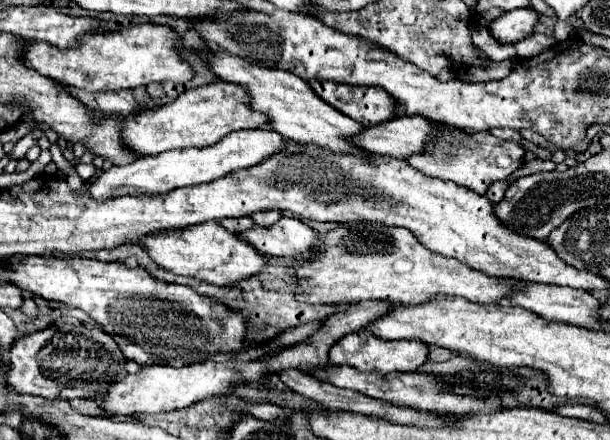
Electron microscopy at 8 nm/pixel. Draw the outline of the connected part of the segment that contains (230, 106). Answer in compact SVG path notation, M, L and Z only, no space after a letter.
M213 82L177 96L173 102L127 118L121 128L121 144L137 156L155 156L173 148L205 148L235 130L269 128L267 116L251 110L245 88L229 82Z

